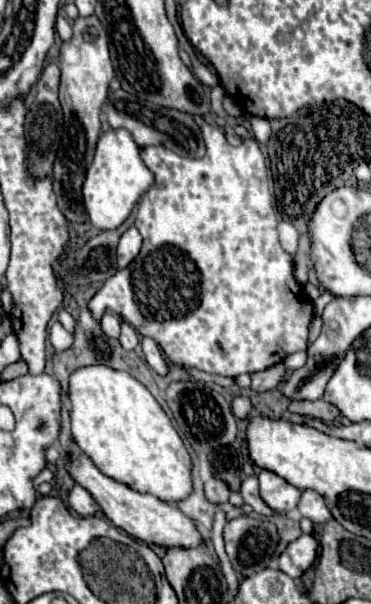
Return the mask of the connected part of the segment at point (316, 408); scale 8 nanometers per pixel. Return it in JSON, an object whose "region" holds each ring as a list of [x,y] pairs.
{"region":[[[314,400],[314,402],[290,402],[290,412],[300,414],[300,416],[314,416],[326,424],[334,422],[340,412],[336,406],[324,402],[324,400]]]}

